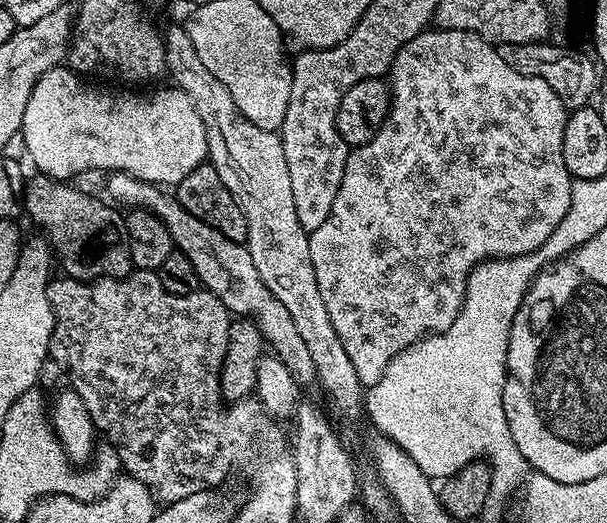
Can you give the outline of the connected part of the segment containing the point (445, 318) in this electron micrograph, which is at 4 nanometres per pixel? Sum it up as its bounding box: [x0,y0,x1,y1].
[308,28,574,386]

